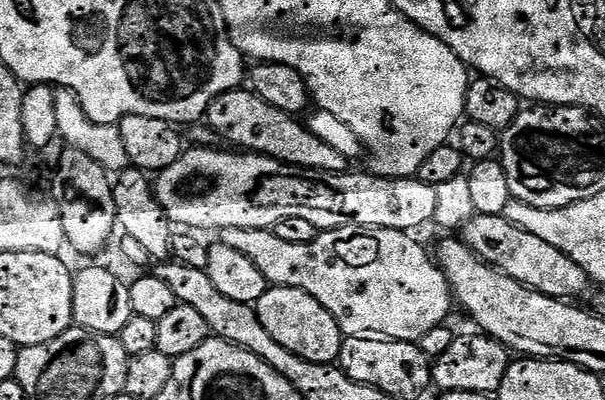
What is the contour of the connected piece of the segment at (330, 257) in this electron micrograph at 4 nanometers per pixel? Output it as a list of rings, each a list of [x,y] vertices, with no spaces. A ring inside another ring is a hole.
[[[348,225],[318,232],[311,243],[286,243],[273,234],[272,229],[223,229],[220,244],[247,255],[259,271],[263,271],[270,286],[298,289],[315,299],[337,320],[345,337],[375,336],[390,341],[420,342],[427,331],[446,324],[449,312],[455,309],[449,281],[436,260],[416,241],[412,232],[403,229],[376,229],[362,225]]]

